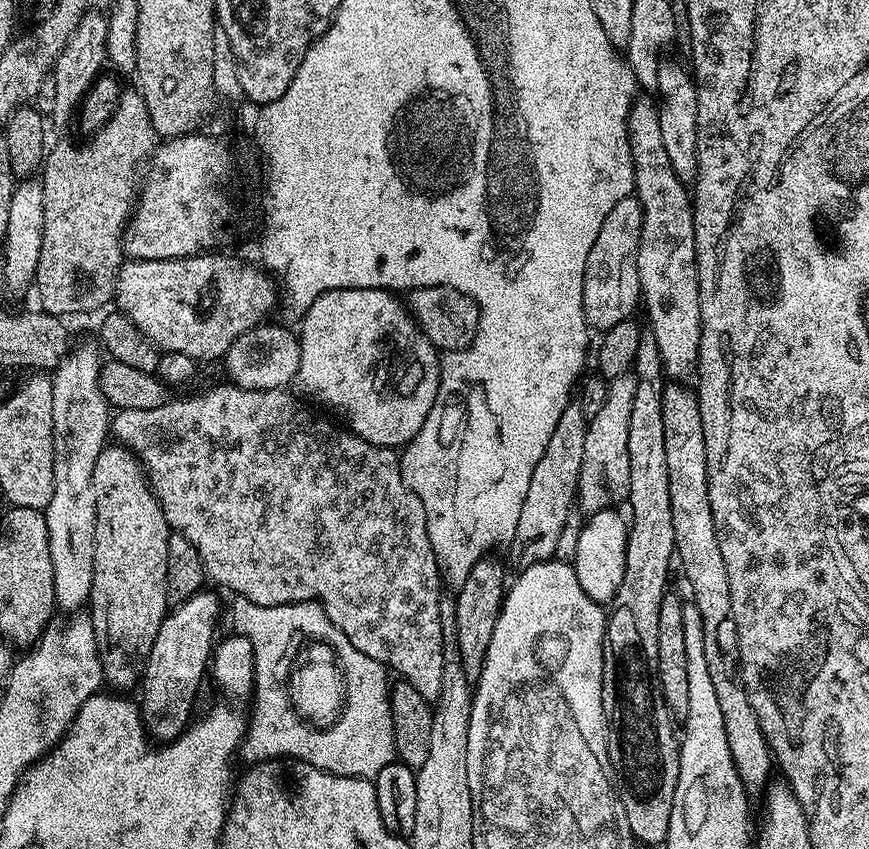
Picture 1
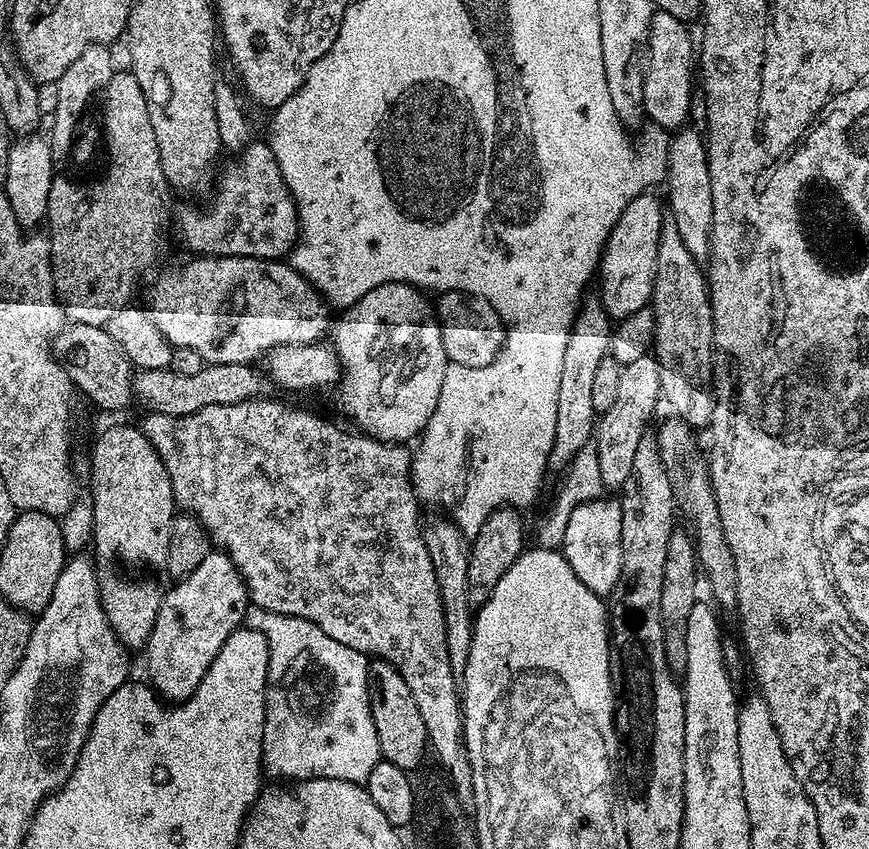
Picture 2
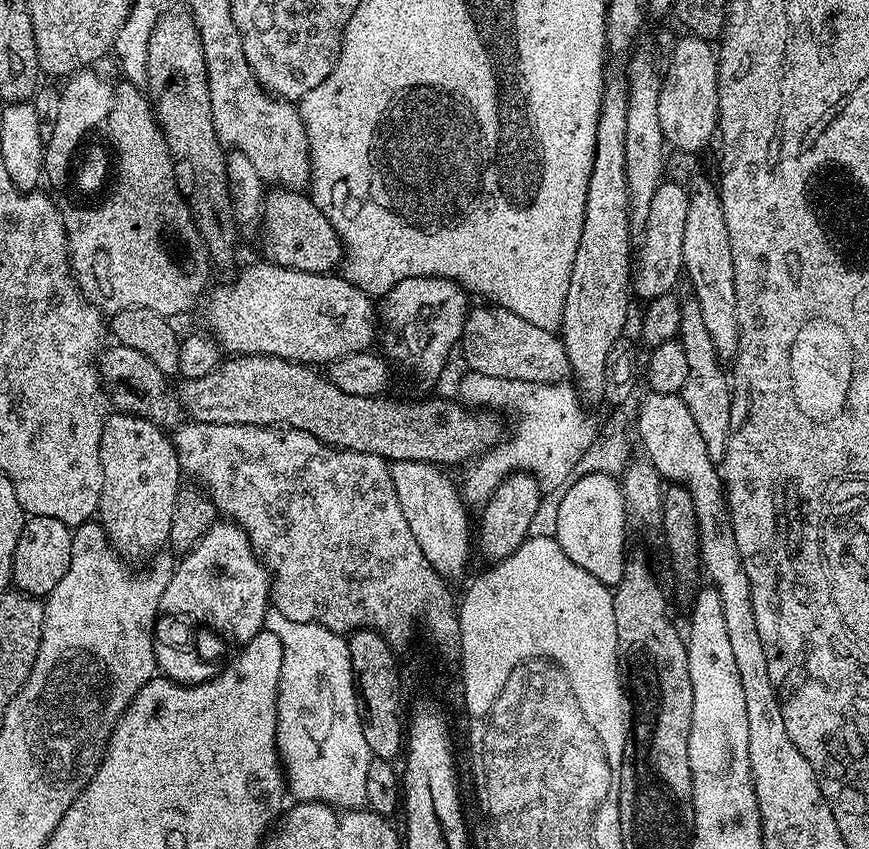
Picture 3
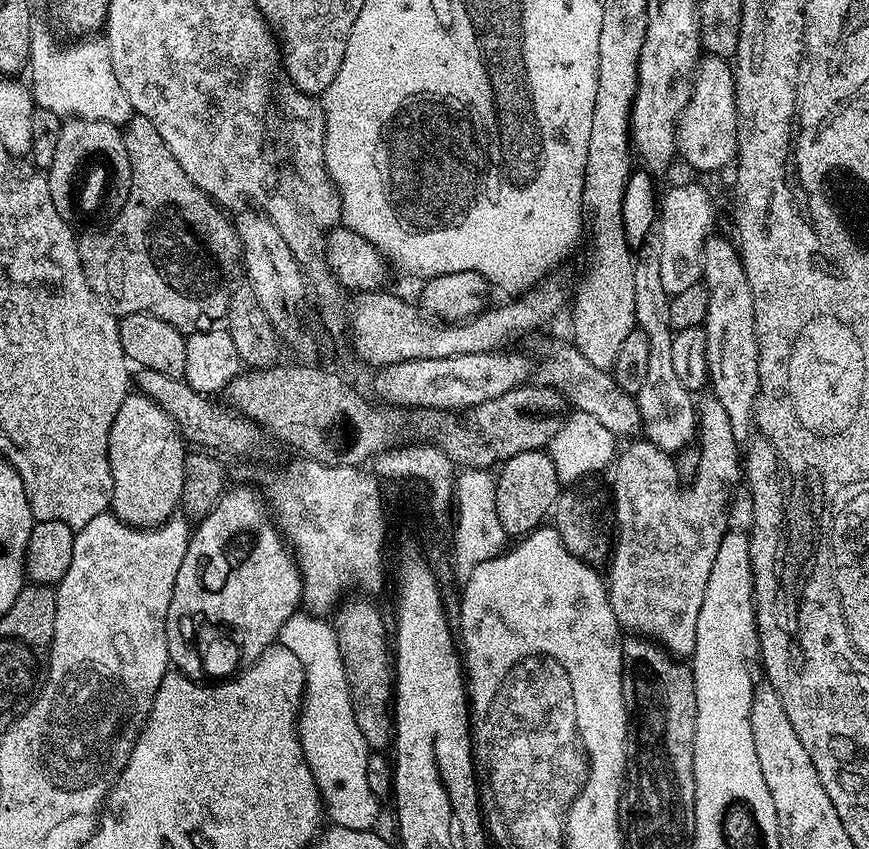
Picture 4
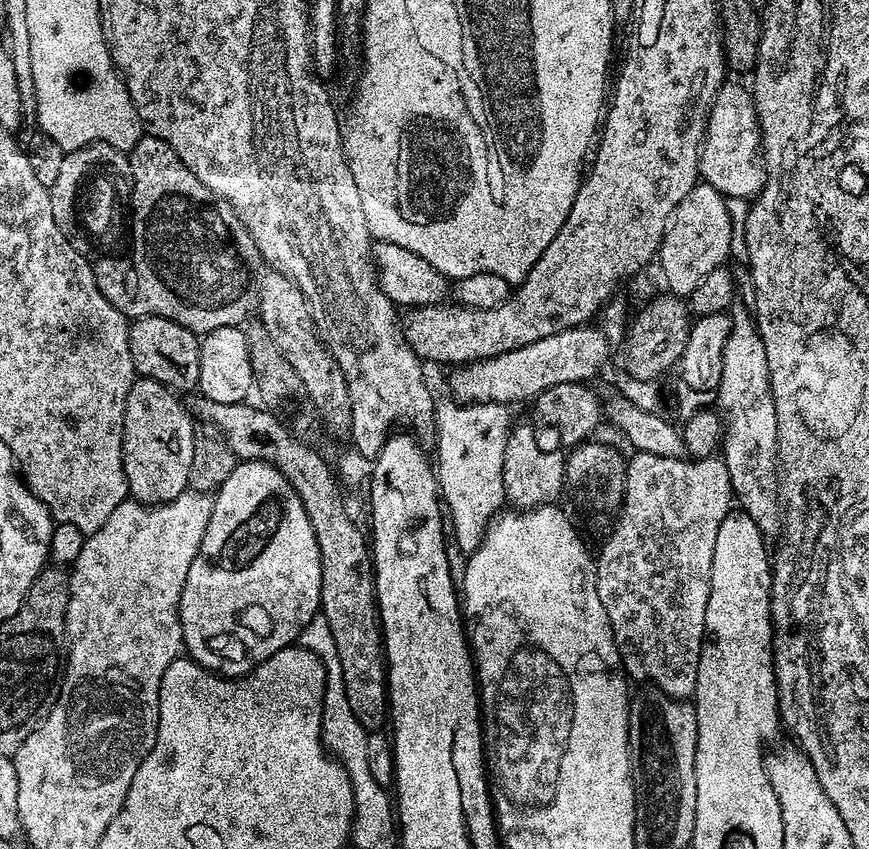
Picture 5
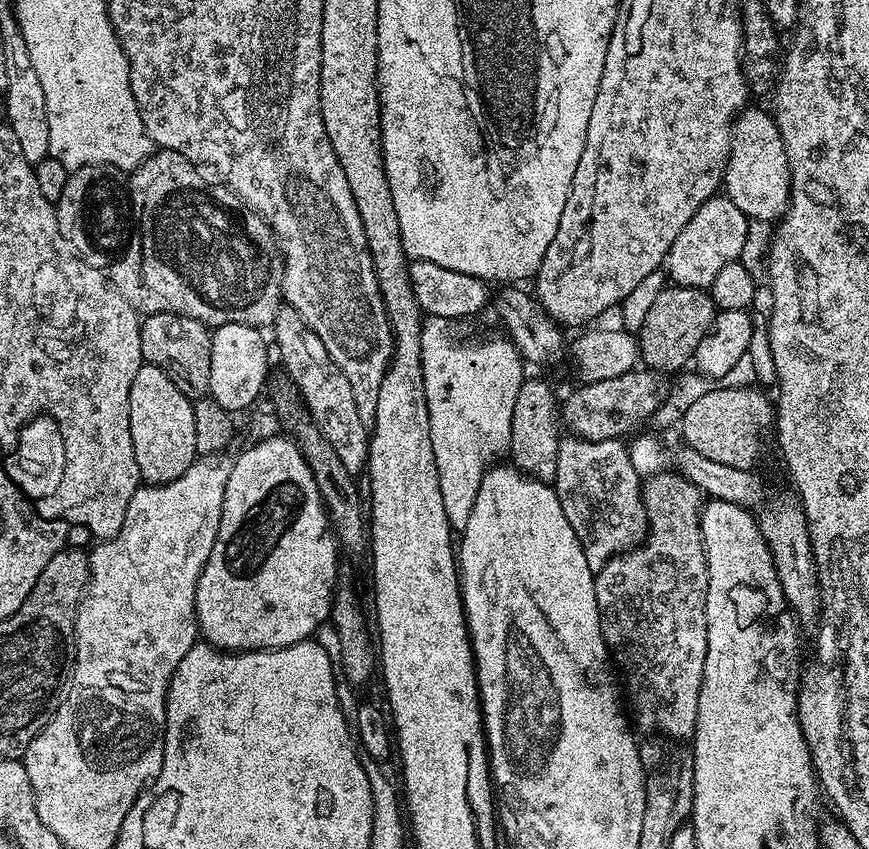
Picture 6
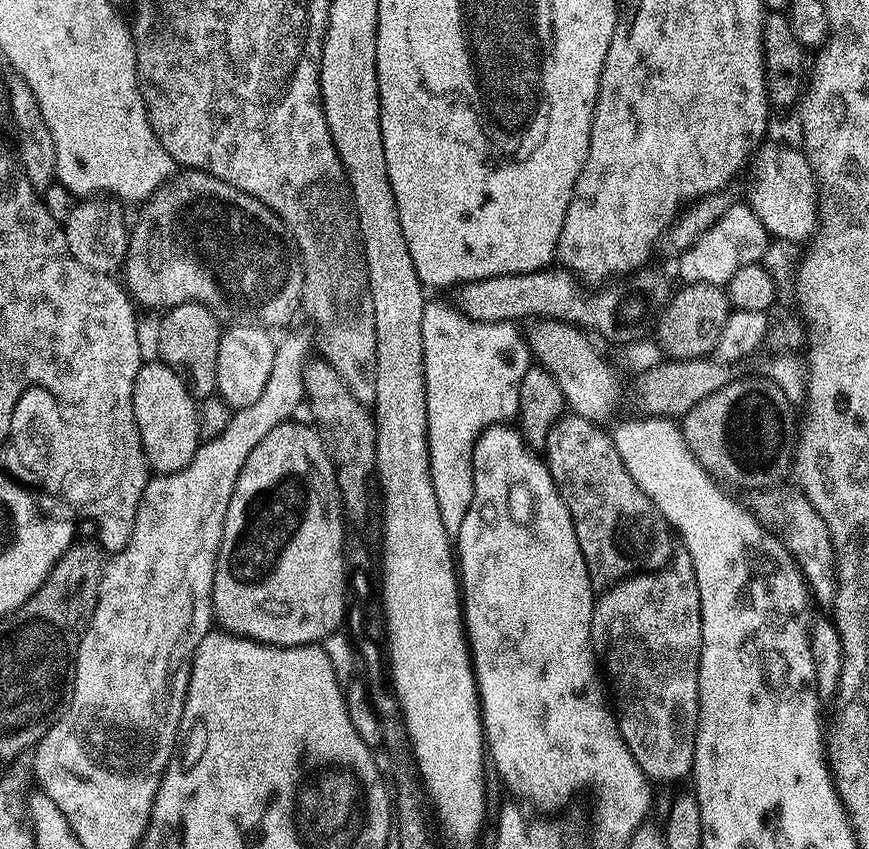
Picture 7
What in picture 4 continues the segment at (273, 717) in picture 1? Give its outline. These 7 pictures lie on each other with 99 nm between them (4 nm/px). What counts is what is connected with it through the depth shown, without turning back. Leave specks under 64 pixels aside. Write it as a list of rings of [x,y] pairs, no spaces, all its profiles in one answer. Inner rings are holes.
[[[298,610],[280,631],[278,642],[286,650],[298,654],[304,671],[304,698],[300,702],[298,731],[302,754],[314,774],[314,782],[320,791],[323,809],[333,825],[350,830],[373,831],[380,816],[381,801],[366,783],[366,762],[370,749],[358,722],[354,722],[354,710],[346,674],[342,666],[342,654],[338,654],[336,629],[327,619]]]

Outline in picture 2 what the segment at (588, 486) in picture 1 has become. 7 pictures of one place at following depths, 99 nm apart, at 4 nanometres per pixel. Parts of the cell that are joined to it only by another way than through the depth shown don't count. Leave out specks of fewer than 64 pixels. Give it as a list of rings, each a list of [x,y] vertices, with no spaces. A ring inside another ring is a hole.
[[[649,354],[623,365],[622,378],[618,381],[618,398],[614,401],[614,406],[610,406],[610,410],[606,410],[599,417],[594,433],[594,443],[605,489],[620,490],[630,477],[639,438],[645,434],[649,427],[648,419],[651,418],[656,403],[661,403],[661,400],[660,363],[657,362],[655,355]]]

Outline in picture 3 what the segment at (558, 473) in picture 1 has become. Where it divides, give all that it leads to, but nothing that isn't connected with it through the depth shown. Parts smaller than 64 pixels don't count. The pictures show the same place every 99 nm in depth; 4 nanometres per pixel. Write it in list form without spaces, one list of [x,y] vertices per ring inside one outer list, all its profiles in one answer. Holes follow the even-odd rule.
[[[605,71],[604,93],[600,103],[598,114],[598,130],[596,131],[596,149],[594,150],[594,166],[590,170],[590,182],[586,186],[586,206],[584,207],[584,221],[582,222],[582,238],[578,242],[578,254],[574,254],[574,270],[570,270],[570,290],[566,290],[566,306],[562,310],[562,322],[558,329],[558,335],[564,342],[564,349],[568,355],[568,361],[572,367],[570,376],[578,389],[579,395],[585,400],[600,400],[604,395],[604,383],[606,382],[606,357],[610,354],[610,346],[618,342],[625,335],[624,327],[628,324],[628,292],[630,296],[630,259],[634,254],[634,244],[628,241],[630,225],[628,222],[628,187],[626,186],[626,102],[628,101],[628,82],[623,71]]]

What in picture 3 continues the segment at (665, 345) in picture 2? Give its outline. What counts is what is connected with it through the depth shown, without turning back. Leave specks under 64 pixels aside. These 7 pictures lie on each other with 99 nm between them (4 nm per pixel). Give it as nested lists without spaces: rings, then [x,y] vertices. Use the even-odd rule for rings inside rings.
[[[695,299],[683,301],[680,310],[680,330],[678,342],[686,354],[686,380],[678,395],[689,407],[694,416],[702,440],[709,451],[712,461],[723,461],[728,445],[728,433],[732,427],[732,394],[730,376],[722,365],[721,357],[716,355],[714,344],[710,342],[710,334],[706,334],[706,322],[702,322],[702,314],[698,310]]]

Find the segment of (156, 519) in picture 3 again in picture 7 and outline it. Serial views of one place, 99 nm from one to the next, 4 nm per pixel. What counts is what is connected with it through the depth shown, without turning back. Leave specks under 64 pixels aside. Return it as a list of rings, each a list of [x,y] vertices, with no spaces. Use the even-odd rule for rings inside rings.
[[[141,363],[138,378],[134,378],[132,405],[134,422],[138,426],[138,434],[149,469],[156,474],[167,474],[186,467],[194,458],[202,441],[198,422],[198,404],[189,394],[184,377],[166,363],[155,363]]]

